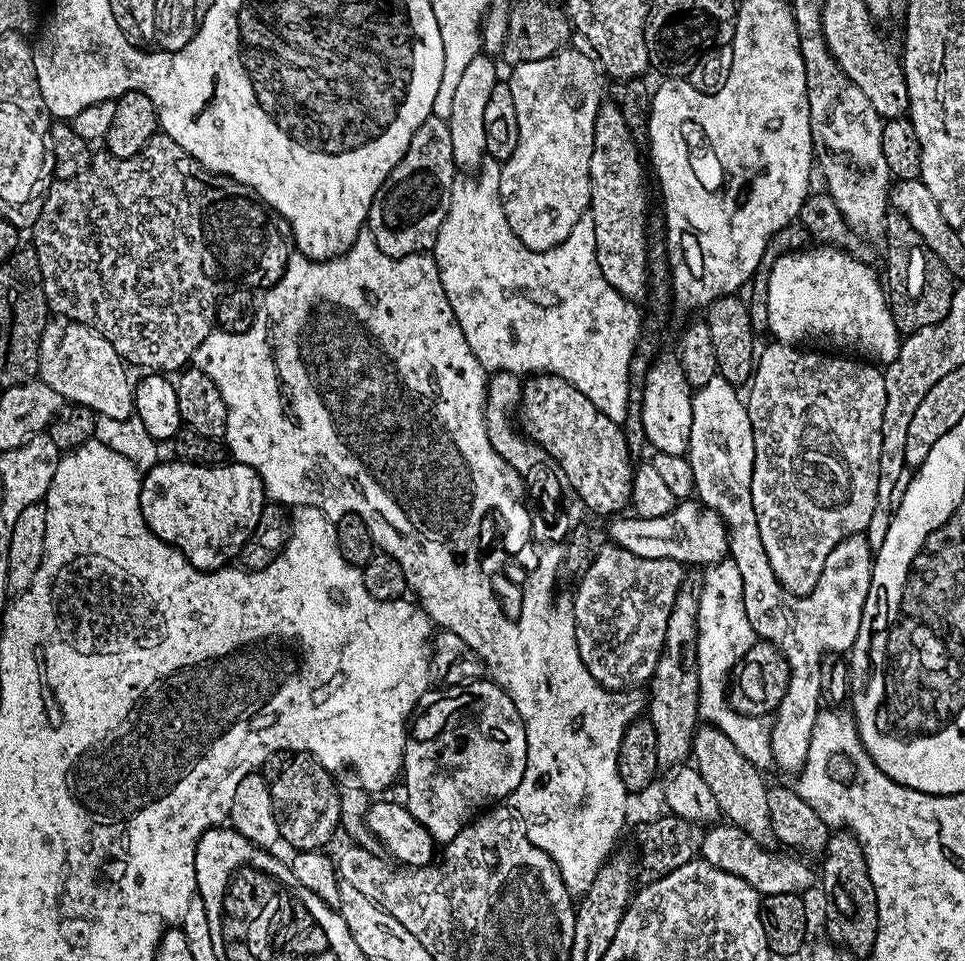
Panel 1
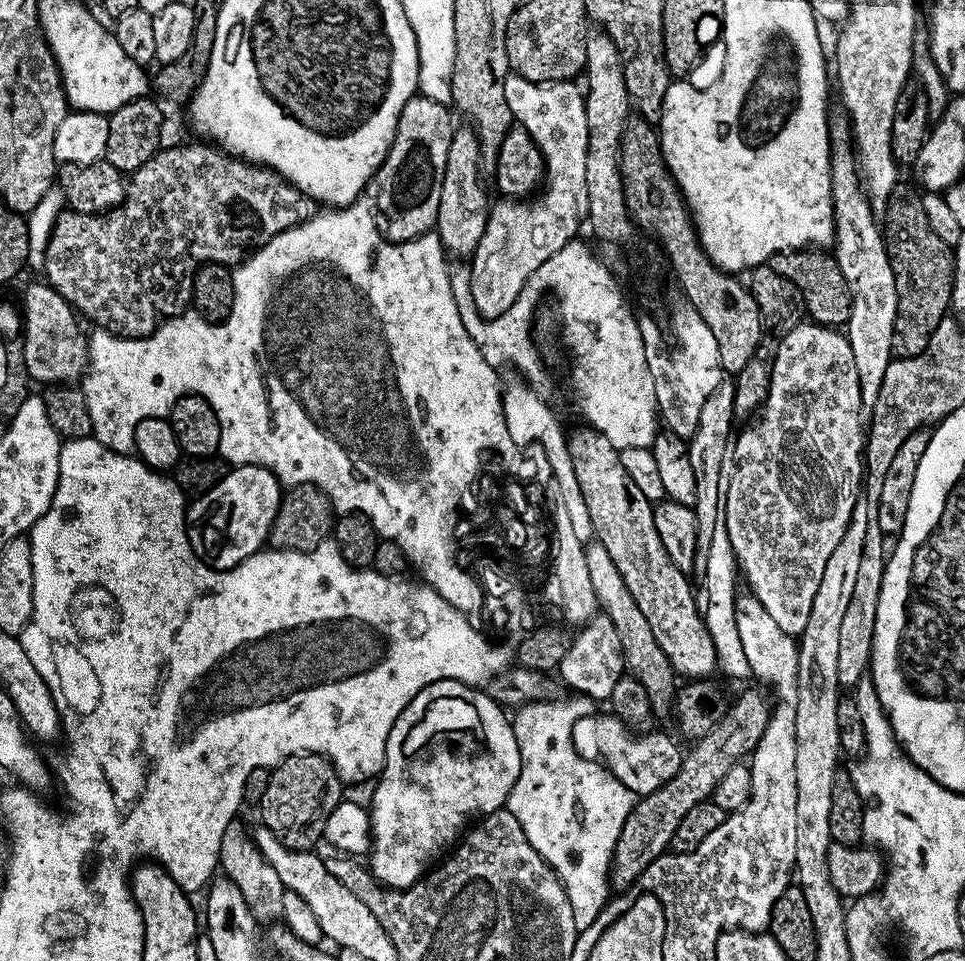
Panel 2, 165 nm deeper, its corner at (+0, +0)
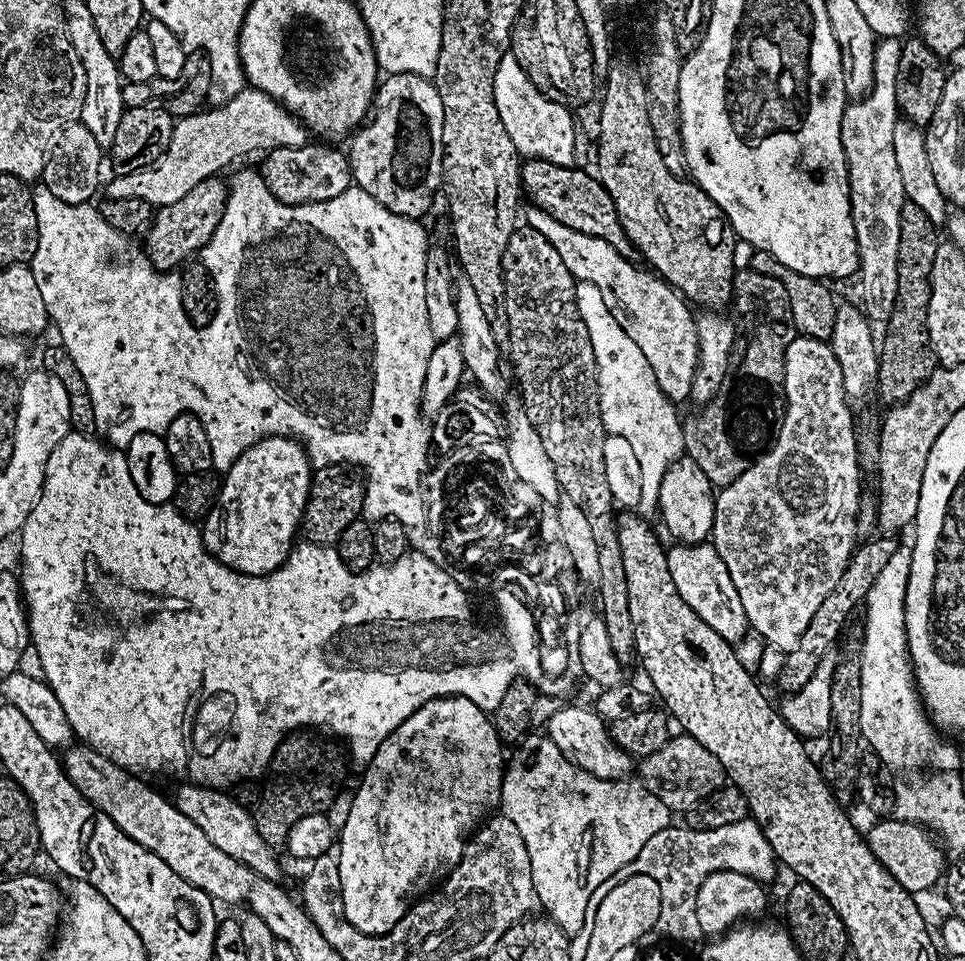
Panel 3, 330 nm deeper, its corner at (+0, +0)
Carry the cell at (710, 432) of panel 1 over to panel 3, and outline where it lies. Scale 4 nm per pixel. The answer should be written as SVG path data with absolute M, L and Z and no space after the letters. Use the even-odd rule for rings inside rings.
M529 207L527 227L538 230L558 250L562 262L566 262L566 270L576 277L577 281L587 282L602 290L602 302L606 302L610 314L630 334L630 342L634 342L646 354L646 362L650 362L650 370L654 370L654 378L658 378L658 386L662 386L662 394L673 402L687 401L692 394L692 383L698 366L698 334L696 333L696 316L685 300L671 284L660 279L647 267L639 268L629 257L618 254L610 242L602 242L602 238L590 238L590 234L578 234L578 230L570 230L570 226L562 226L550 214L541 208Z

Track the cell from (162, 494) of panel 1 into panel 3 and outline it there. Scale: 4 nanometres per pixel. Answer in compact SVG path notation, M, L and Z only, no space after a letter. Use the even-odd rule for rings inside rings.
M268 436L266 439L259 440L254 446L246 449L246 451L232 463L230 470L223 473L218 502L213 504L207 516L203 517L202 535L204 538L204 546L207 548L208 553L223 562L226 567L232 568L236 572L245 572L247 576L266 576L276 568L282 567L284 560L294 547L294 541L297 539L295 536L298 536L300 520L304 517L304 507L308 501L308 491L312 485L313 471L312 462L308 459L308 454L304 451L303 444L298 440L293 440L291 436Z

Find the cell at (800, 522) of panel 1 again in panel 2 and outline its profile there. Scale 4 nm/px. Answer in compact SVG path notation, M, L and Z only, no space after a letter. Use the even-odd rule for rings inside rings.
M801 322L795 324L792 329L782 337L780 343L776 345L776 355L771 357L770 360L770 371L772 377L770 378L770 386L765 391L764 403L758 413L758 415L751 421L752 425L745 430L744 433L737 435L734 440L734 460L736 456L736 465L731 465L730 475L726 480L726 493L722 504L722 522L726 526L726 530L730 534L730 546L734 550L736 555L736 562L739 571L748 579L751 595L755 596L756 600L762 602L762 606L766 610L770 618L774 618L774 622L778 624L780 629L790 637L797 637L801 632L806 630L806 622L810 618L810 606L814 606L814 594L818 591L818 582L822 582L822 569L826 566L826 561L830 559L830 554L834 550L834 546L838 546L838 542L842 542L842 534L846 534L846 526L850 522L850 518L854 514L854 506L861 499L862 496L862 481L864 478L864 445L866 443L866 416L865 407L862 402L862 394L860 393L860 387L858 386L858 369L854 366L854 350L850 350L850 342L848 341L847 335L843 331L837 330L832 326L825 326L815 322Z

